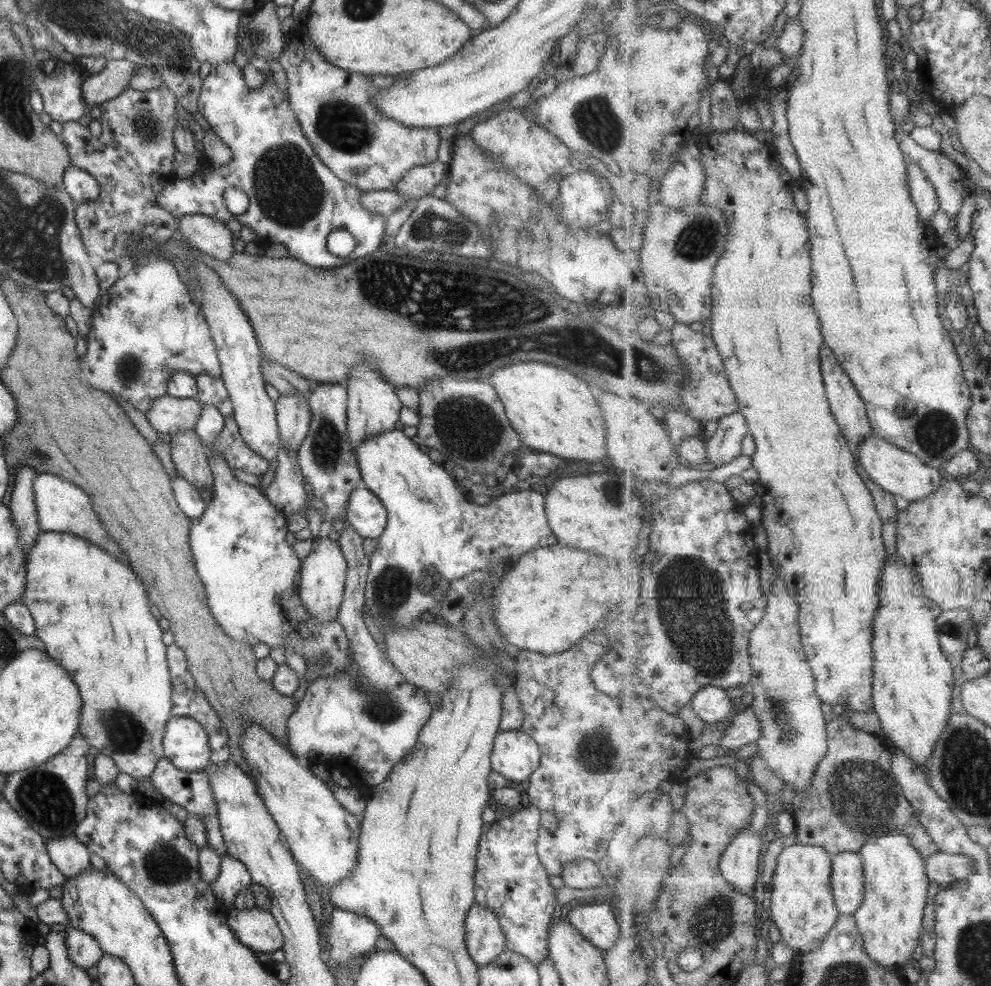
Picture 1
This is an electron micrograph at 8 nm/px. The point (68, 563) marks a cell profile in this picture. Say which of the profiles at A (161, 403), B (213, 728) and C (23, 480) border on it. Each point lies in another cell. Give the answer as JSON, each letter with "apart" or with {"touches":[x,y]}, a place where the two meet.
{"A":"apart","B":{"touches":[169,681]},"C":{"touches":[32,543]}}

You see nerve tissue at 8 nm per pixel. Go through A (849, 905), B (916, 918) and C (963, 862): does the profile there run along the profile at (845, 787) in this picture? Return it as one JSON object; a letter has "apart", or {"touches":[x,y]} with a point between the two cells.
{"A":{"touches":[844,851]},"B":{"touches":[898,831]},"C":{"touches":[932,853]}}

